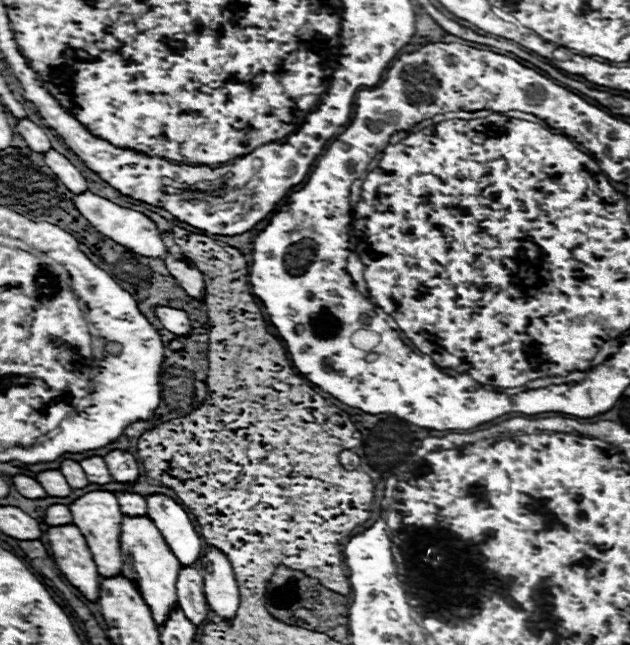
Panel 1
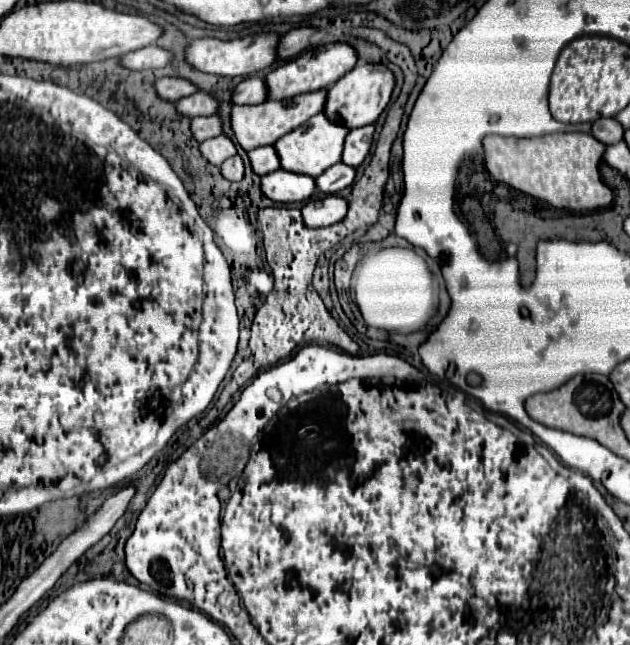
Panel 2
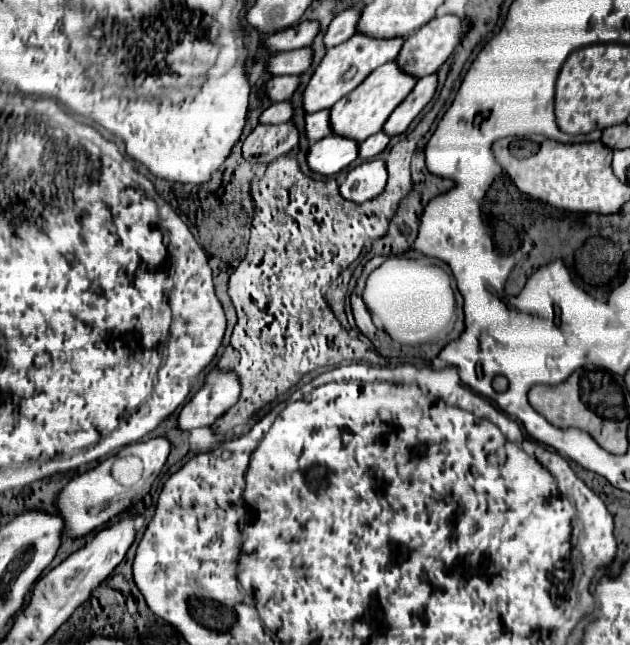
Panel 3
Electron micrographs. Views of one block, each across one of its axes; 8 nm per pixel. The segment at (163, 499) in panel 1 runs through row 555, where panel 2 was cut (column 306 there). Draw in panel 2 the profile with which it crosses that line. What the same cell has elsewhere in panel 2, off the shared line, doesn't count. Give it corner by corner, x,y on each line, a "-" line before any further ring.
280,168
262,176
262,192
274,202
304,202
316,192
316,180
308,174
296,174

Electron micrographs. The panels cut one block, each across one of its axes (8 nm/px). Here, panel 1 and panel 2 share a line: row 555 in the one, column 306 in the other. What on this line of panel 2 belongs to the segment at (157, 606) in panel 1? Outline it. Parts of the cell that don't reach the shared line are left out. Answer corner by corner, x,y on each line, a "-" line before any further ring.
316,114
314,118
310,118
310,122
306,122
306,126
298,126
298,130
294,130
294,134
286,134
286,138
280,138
274,148
280,156
280,164
282,168
290,170
290,172
300,172
300,174
310,174
310,176
318,176
324,170
328,170
330,166
334,166
336,162
342,160
342,148
344,148
344,138
350,130
338,122
332,122
330,118
326,118
326,114

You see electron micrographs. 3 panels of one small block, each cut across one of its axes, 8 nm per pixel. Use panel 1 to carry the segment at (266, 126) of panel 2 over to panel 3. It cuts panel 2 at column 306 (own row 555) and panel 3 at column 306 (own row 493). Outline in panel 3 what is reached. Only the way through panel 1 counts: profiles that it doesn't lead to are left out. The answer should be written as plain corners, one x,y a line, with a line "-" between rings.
358,32
350,40
330,48
326,52
324,60
320,62
320,66
314,70
314,76
304,90
304,110
308,114
312,114
312,112
334,106
340,98
344,98
356,86
360,86
372,70
376,70
378,66
394,60
400,54
402,44
404,44
404,38
384,38
384,40
380,40
380,38
372,38
372,36
366,36
366,34

